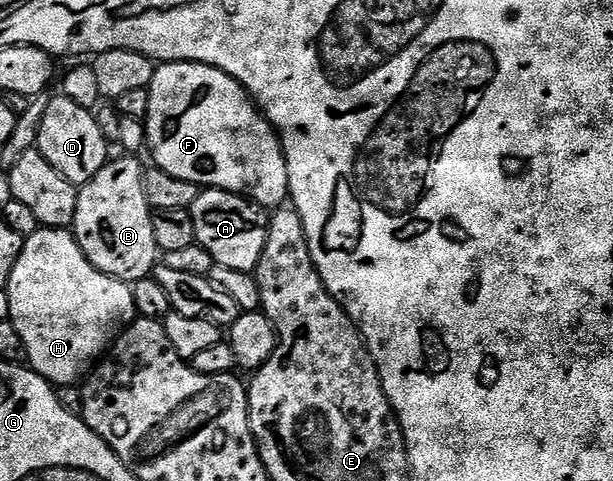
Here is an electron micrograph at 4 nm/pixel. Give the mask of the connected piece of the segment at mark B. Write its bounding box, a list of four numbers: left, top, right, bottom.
[72,156,160,283]

